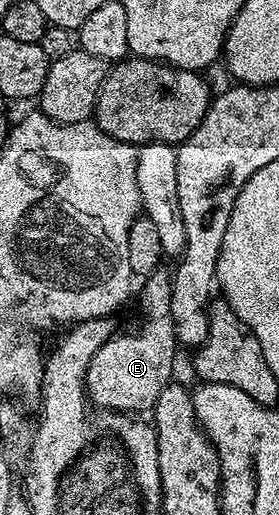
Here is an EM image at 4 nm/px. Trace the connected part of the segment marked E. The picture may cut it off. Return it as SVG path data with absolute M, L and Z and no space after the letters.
M165 267L157 268L141 281L142 293L138 296L138 308L143 312L142 321L135 332L111 336L96 354L86 371L86 392L89 401L100 410L125 411L140 414L151 411L164 386L173 381L174 355L180 345L172 326L171 273Z

